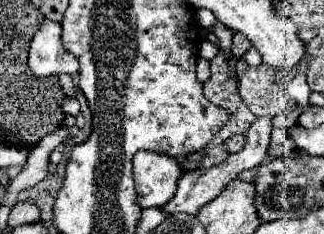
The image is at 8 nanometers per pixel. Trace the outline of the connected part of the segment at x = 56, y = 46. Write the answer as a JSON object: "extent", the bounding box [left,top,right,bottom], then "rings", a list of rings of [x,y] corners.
{"extent":[28,20,78,76],"rings":[[[44,20],[34,34],[28,50],[28,66],[34,76],[60,76],[78,74],[78,60],[62,48],[62,26],[52,20]]]}

